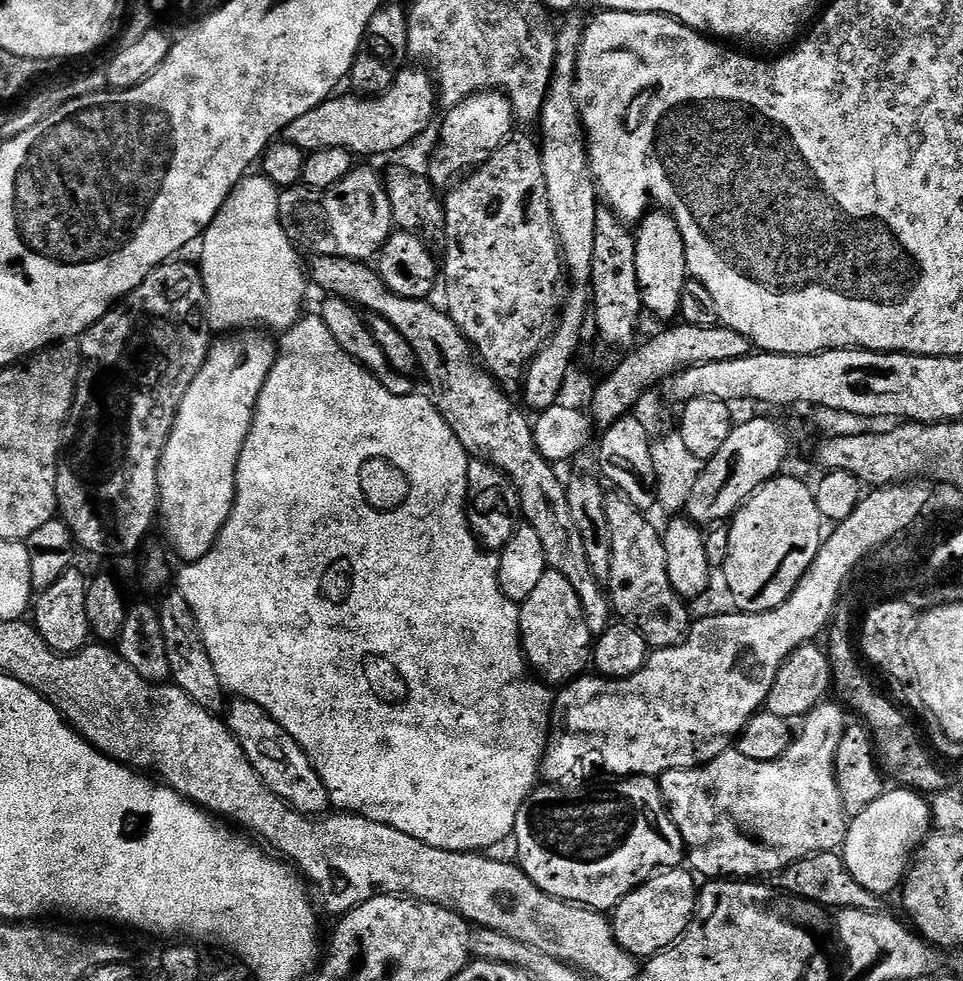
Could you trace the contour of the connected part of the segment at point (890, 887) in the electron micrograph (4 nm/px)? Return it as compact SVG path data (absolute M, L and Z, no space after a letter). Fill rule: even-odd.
M899 786L893 789L851 817L842 845L844 865L858 878L859 884L877 898L884 898L903 885L912 857L934 828L932 809L921 793Z

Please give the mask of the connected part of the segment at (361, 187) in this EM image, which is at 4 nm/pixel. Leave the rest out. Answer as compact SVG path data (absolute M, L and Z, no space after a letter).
M360 166L353 167L352 173L345 180L326 192L317 192L314 188L303 186L281 191L280 221L297 249L305 253L313 252L311 255L316 258L333 256L357 262L371 261L371 256L372 259L379 257L380 249L384 247L394 231L390 198L387 196L381 173L378 174L372 168L360 168Z

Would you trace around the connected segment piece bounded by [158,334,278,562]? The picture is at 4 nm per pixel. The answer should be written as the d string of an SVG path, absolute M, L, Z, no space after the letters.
M232 334L227 338L217 339L209 347L206 362L202 370L198 370L198 378L190 382L186 398L182 398L182 406L174 418L170 438L162 450L158 470L159 515L162 517L162 524L164 520L164 536L172 543L173 550L181 556L181 561L191 562L210 554L222 526L226 526L230 518L230 510L236 497L238 458L252 425L262 386L266 386L266 378L270 378L270 370L278 355L277 341L267 340L264 336L267 335Z

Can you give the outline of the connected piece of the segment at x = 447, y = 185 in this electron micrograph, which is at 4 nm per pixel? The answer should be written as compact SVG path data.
M479 92L462 101L447 113L440 128L440 141L432 152L426 177L437 190L451 190L461 183L462 178L486 163L513 135L514 113L507 96L498 92Z

